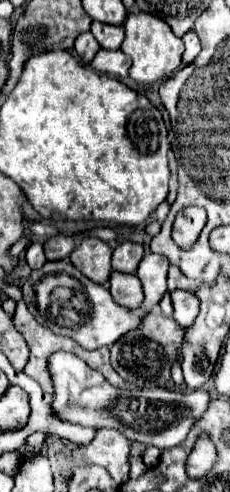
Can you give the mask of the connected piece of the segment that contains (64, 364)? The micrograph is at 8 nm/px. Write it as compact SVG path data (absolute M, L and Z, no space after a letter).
M56 352L56 356L50 356L48 360L48 370L52 374L56 392L54 392L54 410L62 420L68 420L72 424L80 426L90 426L90 428L114 428L120 430L128 440L142 442L146 446L154 448L174 448L182 440L186 440L190 428L204 416L210 404L210 394L206 390L192 390L192 392L170 392L166 388L158 390L120 390L114 388L106 378L102 378L100 372L92 370L84 360L70 352Z

